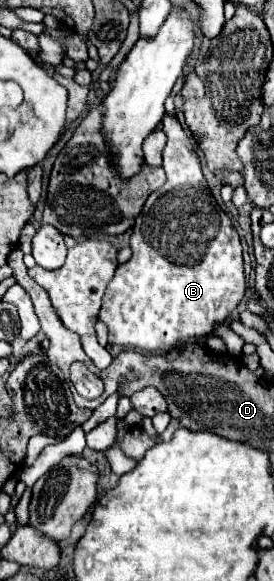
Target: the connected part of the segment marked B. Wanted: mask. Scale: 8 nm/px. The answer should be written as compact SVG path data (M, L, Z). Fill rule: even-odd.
M167 113L163 117L163 131L167 135L167 145L163 151L163 169L167 173L167 181L161 189L147 197L131 233L133 257L125 265L117 267L115 277L107 285L99 311L99 321L109 325L109 343L145 351L169 351L179 341L205 339L211 335L215 323L225 323L229 319L245 295L239 235L225 211L213 199L201 173L199 157L193 151L193 143L187 139L175 115Z

